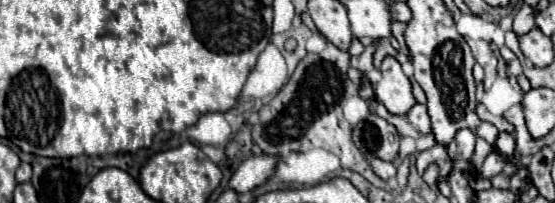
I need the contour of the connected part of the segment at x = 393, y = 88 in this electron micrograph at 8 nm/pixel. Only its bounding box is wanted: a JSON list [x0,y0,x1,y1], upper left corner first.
[375,56,415,114]

